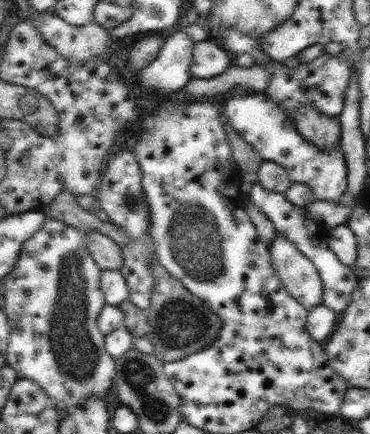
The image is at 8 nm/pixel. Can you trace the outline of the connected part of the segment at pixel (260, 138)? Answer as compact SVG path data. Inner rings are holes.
M252 92L244 96L226 95L221 99L223 113L230 125L250 143L263 160L274 161L284 167L290 180L305 184L312 189L314 201L338 202L347 187L347 168L340 141L334 148L320 150L300 135L293 119L266 92Z

